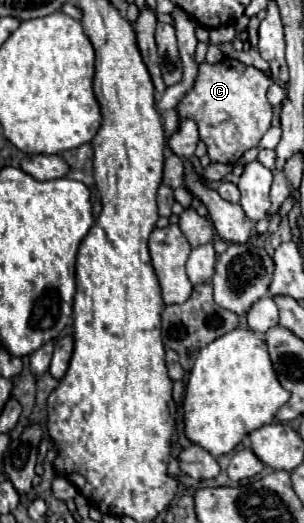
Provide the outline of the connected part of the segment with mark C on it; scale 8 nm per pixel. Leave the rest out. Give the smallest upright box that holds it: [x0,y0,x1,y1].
[177,58,273,164]

